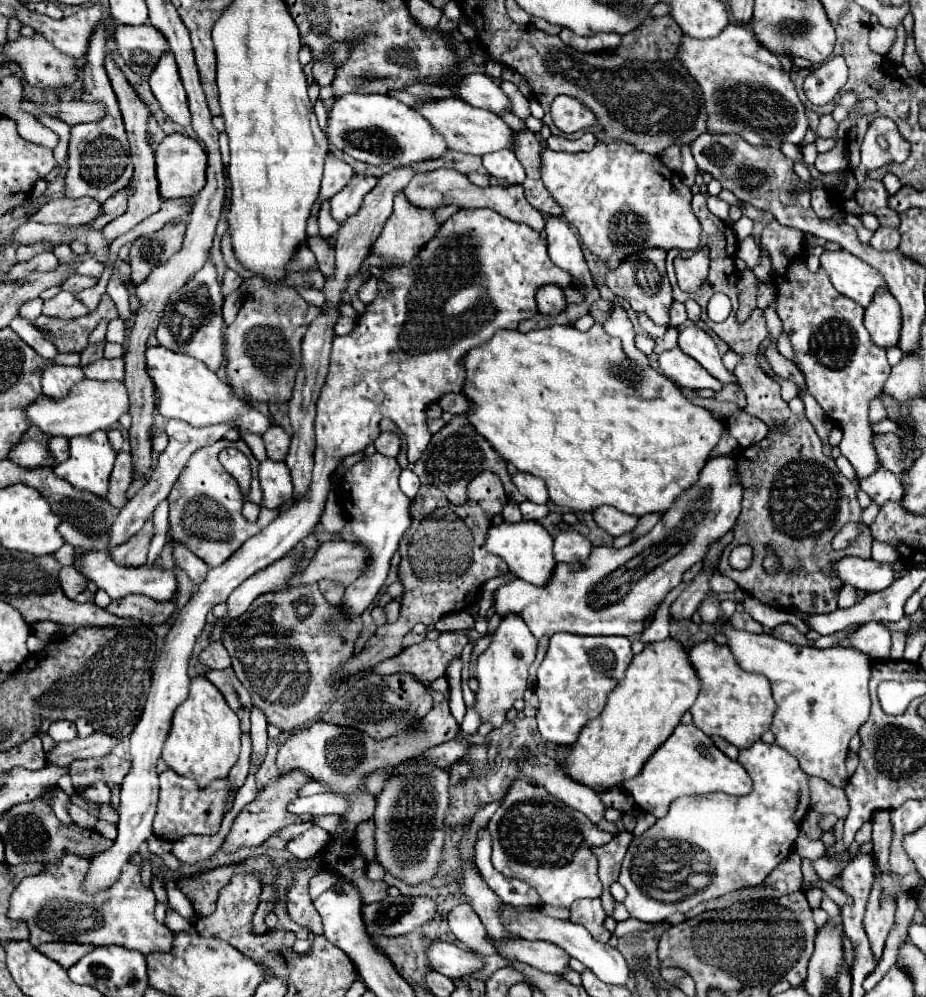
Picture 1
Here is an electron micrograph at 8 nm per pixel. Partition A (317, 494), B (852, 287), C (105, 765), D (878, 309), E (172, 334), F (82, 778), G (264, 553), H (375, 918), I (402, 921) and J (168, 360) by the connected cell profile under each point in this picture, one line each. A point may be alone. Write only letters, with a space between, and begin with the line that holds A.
A G
B
C F
D
E
H I
J

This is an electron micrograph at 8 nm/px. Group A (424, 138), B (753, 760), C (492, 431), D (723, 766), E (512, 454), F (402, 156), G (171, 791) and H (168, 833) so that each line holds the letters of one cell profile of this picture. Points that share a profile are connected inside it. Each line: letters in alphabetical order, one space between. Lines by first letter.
A F
B
C E
D
G H

